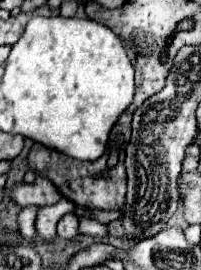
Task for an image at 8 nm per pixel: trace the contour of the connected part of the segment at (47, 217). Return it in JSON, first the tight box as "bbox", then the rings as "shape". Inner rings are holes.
{"bbox":[37,197,75,241],"shape":[[[65,197],[59,203],[55,203],[55,205],[41,207],[39,213],[37,213],[37,233],[41,235],[41,239],[43,241],[53,241],[59,219],[65,213],[71,213],[71,211],[75,211],[75,205],[71,201],[67,201]]]}

